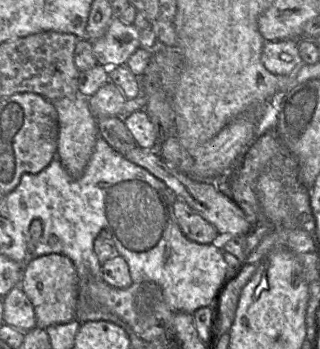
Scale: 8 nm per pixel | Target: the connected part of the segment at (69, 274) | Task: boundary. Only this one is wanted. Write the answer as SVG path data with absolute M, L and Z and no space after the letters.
M48 254L33 258L23 267L19 286L33 305L37 327L45 330L51 325L75 320L79 278L68 257Z

